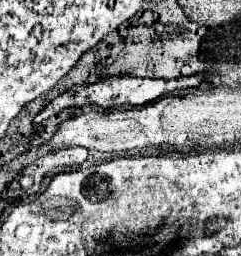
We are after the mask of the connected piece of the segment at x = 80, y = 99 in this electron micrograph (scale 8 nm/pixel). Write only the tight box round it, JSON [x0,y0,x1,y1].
[34,74,204,124]

